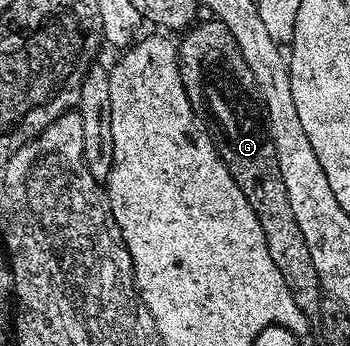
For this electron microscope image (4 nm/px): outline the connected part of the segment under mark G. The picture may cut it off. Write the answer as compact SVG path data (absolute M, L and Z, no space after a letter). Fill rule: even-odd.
M217 20L210 21L202 23L199 21L191 25L181 35L182 42L180 38L177 43L178 67L186 95L194 113L205 126L210 141L218 149L220 160L228 168L232 180L236 180L240 192L244 192L244 200L248 200L252 212L256 212L256 220L260 220L260 228L268 244L268 256L274 258L280 276L284 276L284 284L288 284L296 300L296 308L300 308L300 312L304 312L304 316L312 324L321 323L324 291L320 284L320 276L316 276L316 264L312 264L312 256L308 253L304 232L300 232L300 224L296 224L292 204L288 201L288 192L284 192L284 176L280 176L280 164L276 161L276 144L272 144L268 112L264 108L260 88L256 88L256 76L252 76L252 68L248 68L248 63L244 60L244 52L240 52L240 44L236 44L236 36L228 32L224 23Z

